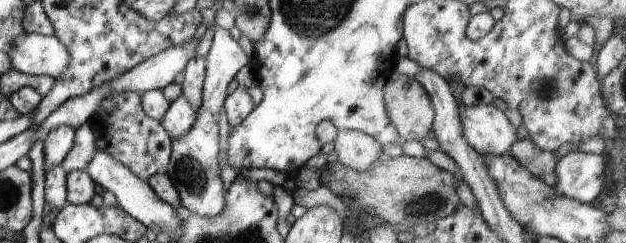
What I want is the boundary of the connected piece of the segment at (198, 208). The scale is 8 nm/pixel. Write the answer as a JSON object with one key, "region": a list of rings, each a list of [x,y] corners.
{"region":[[[218,27],[213,34],[212,44],[205,60],[206,75],[202,88],[202,105],[197,111],[192,129],[182,137],[171,139],[172,151],[166,173],[176,186],[180,204],[192,213],[210,219],[221,214],[227,192],[225,184],[221,181],[217,159],[219,154],[219,112],[224,107],[227,87],[231,84],[231,80],[236,78],[237,72],[243,66],[251,65],[251,58],[247,57],[239,43],[229,35],[228,30]]]}

